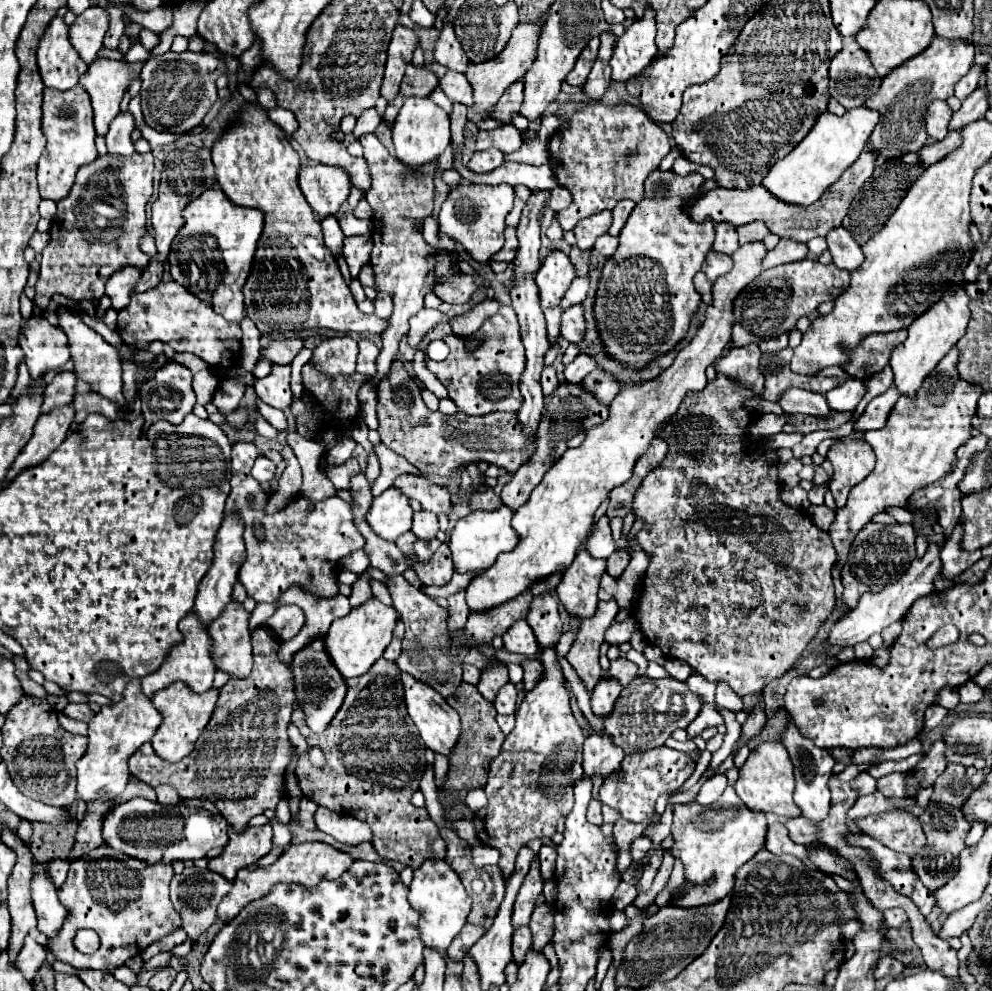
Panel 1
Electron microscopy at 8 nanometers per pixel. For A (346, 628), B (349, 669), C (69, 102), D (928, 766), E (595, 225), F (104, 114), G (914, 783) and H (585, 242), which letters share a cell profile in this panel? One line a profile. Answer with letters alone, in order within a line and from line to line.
A B
C
D G
E H
F

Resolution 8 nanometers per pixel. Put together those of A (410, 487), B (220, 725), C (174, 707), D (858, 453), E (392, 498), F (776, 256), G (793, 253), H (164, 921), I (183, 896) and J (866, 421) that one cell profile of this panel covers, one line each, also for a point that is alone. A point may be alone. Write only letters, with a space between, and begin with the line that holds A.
A
B
C
D
E
F G
H
I
J

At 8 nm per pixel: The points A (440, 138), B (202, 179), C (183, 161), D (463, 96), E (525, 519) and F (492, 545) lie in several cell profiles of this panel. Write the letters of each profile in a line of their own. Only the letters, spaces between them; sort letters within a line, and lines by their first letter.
A
B C
D
E
F

